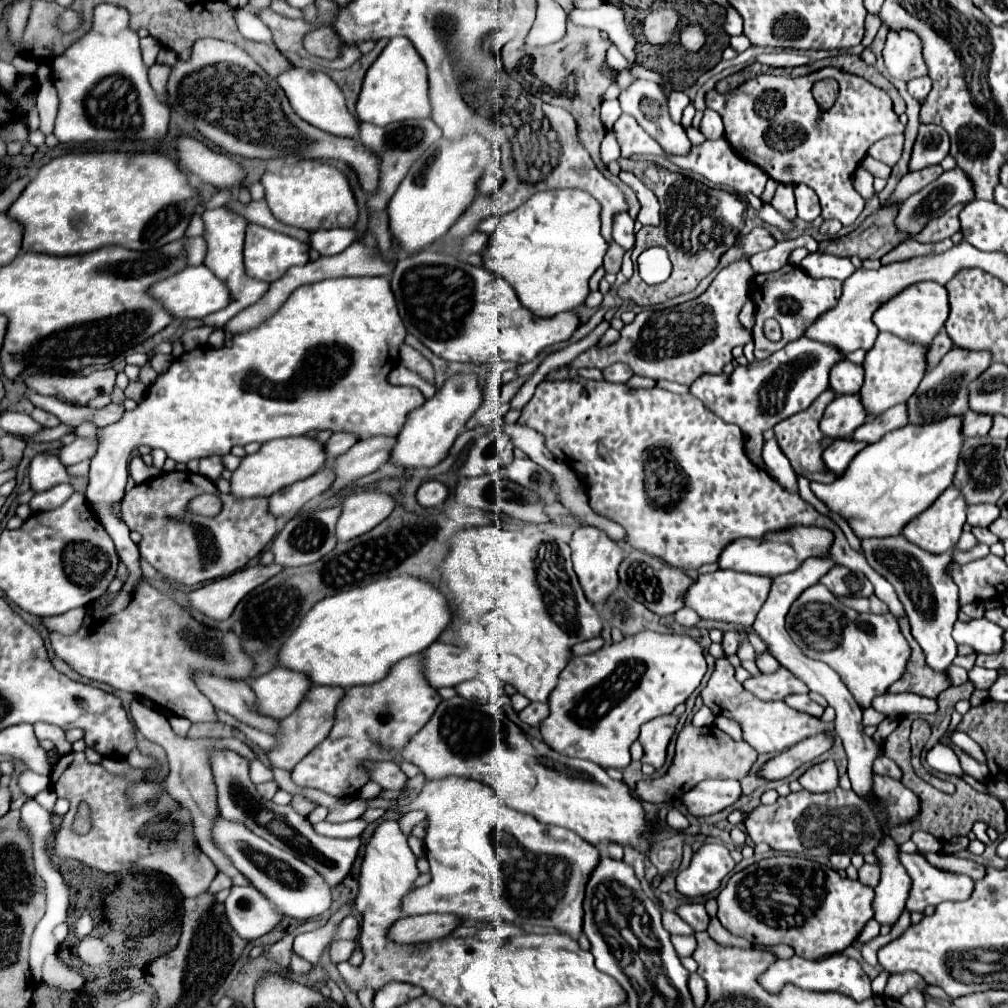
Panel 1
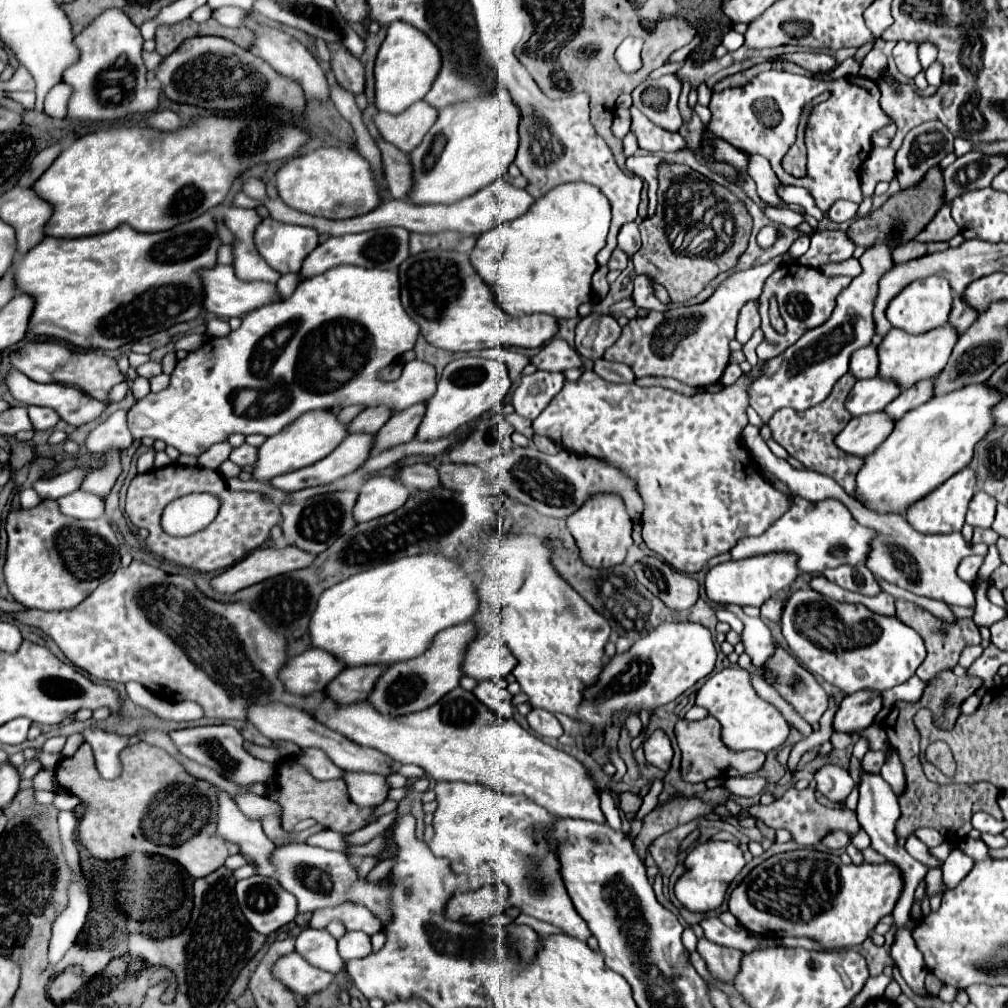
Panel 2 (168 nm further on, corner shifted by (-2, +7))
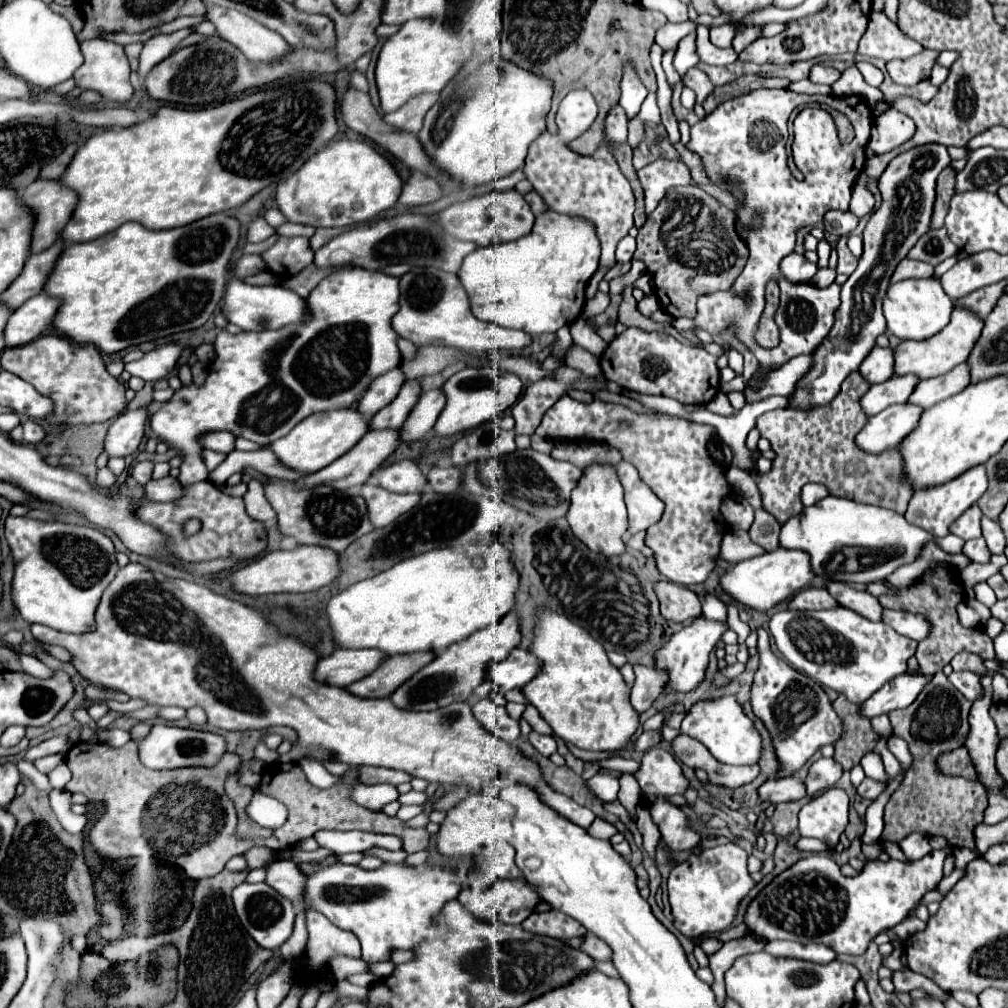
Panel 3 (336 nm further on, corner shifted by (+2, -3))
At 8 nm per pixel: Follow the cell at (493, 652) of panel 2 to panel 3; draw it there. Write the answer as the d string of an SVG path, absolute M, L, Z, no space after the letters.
M513 649L505 659L489 665L489 679L499 685L501 693L509 689L521 689L537 675L537 659L525 649Z

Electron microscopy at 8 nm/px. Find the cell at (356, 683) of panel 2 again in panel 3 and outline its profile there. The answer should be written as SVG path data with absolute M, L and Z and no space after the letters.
M413 653L413 657L387 657L373 673L351 683L347 691L353 693L355 697L369 699L387 697L387 693L397 689L401 681L407 681L417 669L427 665L433 657L435 653Z

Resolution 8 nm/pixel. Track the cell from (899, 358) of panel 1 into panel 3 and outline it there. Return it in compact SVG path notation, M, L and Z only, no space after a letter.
M953 309L949 325L941 333L937 333L929 339L923 339L923 341L907 339L907 341L901 341L893 349L893 357L895 357L893 375L901 377L901 375L911 373L923 381L923 379L931 379L931 377L949 373L949 369L953 369L965 361L965 357L969 355L969 349L973 349L977 337L981 335L981 329L983 329L983 321L979 317L975 317L973 313L961 311L961 309Z

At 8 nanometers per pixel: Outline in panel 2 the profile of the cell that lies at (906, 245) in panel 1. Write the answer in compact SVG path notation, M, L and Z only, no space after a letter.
M907 241L899 247L895 247L893 259L895 259L895 263L905 263L905 261L911 261L911 259L917 259L917 257L923 257L923 255L929 255L929 253L935 253L935 251L945 251L945 249L949 249L949 243Z

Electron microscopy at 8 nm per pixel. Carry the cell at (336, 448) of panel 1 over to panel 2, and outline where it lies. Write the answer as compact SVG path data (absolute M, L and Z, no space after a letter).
M389 407L365 409L349 423L349 433L377 433L379 427L383 427L389 421L391 415L393 411L389 411Z

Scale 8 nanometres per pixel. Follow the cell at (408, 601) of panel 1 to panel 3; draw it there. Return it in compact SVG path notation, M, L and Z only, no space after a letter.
M497 541L491 545L467 545L467 549L433 549L433 553L421 553L417 557L409 557L399 561L391 569L363 579L345 591L333 595L327 605L331 639L337 647L343 649L363 649L373 647L393 655L409 655L421 651L441 651L449 647L453 641L469 637L477 629L499 621L511 607L515 599L515 591L519 587L519 575L513 569L511 553L501 547Z

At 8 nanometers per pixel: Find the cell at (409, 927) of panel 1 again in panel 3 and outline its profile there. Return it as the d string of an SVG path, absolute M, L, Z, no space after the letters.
M505 879L471 899L465 909L479 919L489 919L489 913L493 911L501 923L519 925L525 917L529 917L539 899L539 893L527 881Z

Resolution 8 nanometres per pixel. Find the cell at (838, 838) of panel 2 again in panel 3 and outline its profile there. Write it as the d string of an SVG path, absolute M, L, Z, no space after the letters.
M829 787L799 811L799 833L815 837L835 849L847 825L849 797L839 787Z

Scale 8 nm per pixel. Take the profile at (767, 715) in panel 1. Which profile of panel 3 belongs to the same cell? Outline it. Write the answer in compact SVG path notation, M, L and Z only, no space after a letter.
M723 695L717 699L697 701L687 711L681 723L681 733L701 741L717 761L727 765L753 765L759 761L763 751L761 735L753 727L753 721L743 713L743 707L739 705L735 695Z

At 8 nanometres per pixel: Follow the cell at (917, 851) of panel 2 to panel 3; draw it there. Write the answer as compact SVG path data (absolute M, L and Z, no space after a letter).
M911 833L909 837L905 837L901 843L899 843L901 851L905 853L907 859L921 859L925 857L929 851L931 851L931 845L929 845L929 837L923 835L923 833Z

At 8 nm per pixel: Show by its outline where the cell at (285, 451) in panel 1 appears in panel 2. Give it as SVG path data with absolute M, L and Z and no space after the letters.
M307 411L305 415L301 415L301 419L295 419L293 423L289 423L289 427L285 427L285 431L279 431L277 435L269 437L259 447L253 477L259 481L269 481L275 475L283 475L313 465L327 457L347 435L347 425L341 423L333 411Z

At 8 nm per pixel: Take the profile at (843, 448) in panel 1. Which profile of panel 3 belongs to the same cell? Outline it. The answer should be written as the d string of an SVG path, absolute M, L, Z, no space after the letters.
M891 405L883 413L867 419L865 427L855 437L855 445L871 455L879 455L885 449L897 447L901 439L913 431L919 415L921 409L913 409L913 405Z

